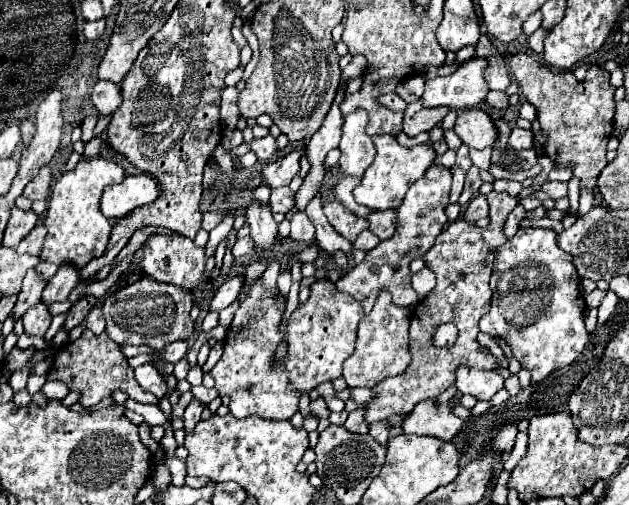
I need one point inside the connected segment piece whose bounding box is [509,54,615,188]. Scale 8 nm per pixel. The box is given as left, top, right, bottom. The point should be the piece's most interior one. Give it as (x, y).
(578, 117)

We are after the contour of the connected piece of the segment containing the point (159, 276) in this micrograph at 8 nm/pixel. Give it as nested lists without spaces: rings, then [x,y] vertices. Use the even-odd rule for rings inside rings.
[[[171,234],[171,236],[151,236],[139,256],[141,270],[151,276],[157,282],[167,282],[175,284],[183,290],[195,290],[201,286],[205,278],[205,248],[199,248],[193,244],[193,240],[181,236],[181,234]]]

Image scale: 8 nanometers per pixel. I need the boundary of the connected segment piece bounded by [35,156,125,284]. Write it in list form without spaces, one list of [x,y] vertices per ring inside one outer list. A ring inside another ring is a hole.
[[[97,156],[89,160],[81,158],[75,170],[65,172],[55,182],[55,186],[51,188],[51,196],[49,196],[47,216],[43,220],[47,228],[45,246],[43,246],[41,262],[35,268],[43,276],[45,284],[51,280],[51,276],[55,276],[55,272],[63,264],[71,264],[77,270],[81,270],[87,266],[87,262],[91,262],[93,258],[99,258],[105,252],[109,244],[111,222],[99,212],[99,198],[105,186],[119,184],[123,178],[125,178],[125,170],[119,164]]]

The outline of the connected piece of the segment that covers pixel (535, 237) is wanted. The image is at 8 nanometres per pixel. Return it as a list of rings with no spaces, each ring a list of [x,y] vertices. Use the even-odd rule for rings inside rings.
[[[519,228],[519,232],[507,240],[495,252],[495,268],[491,276],[491,290],[493,290],[493,306],[491,312],[485,314],[479,322],[479,330],[489,336],[503,338],[513,356],[527,368],[533,376],[533,386],[541,384],[551,372],[569,366],[585,348],[589,334],[585,330],[585,314],[583,310],[585,300],[579,288],[579,274],[575,272],[571,256],[557,246],[557,234],[553,230],[533,230],[533,228]]]

